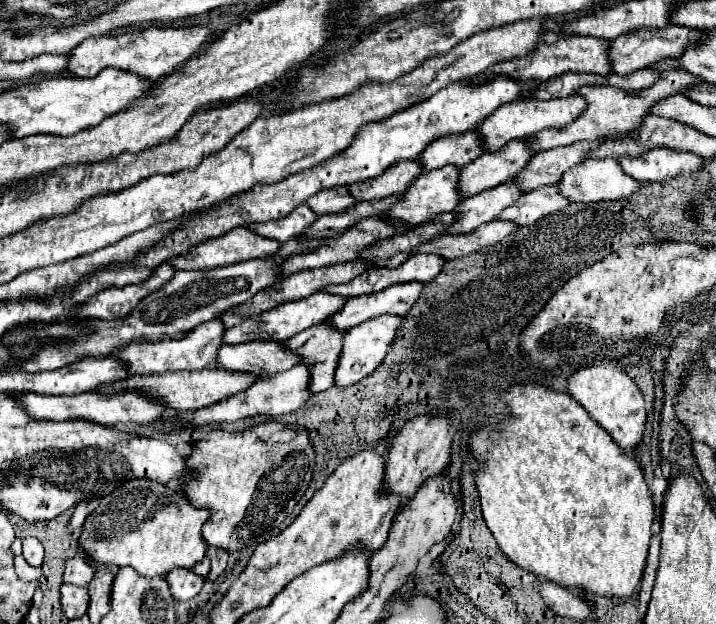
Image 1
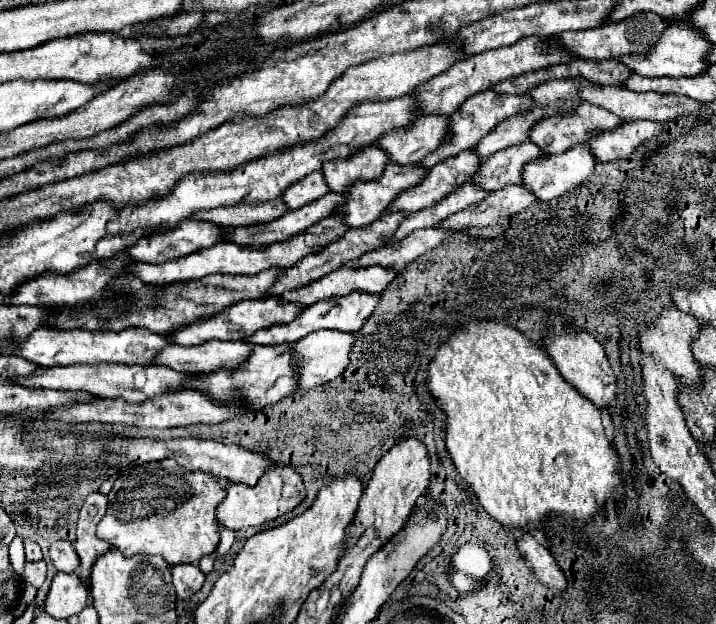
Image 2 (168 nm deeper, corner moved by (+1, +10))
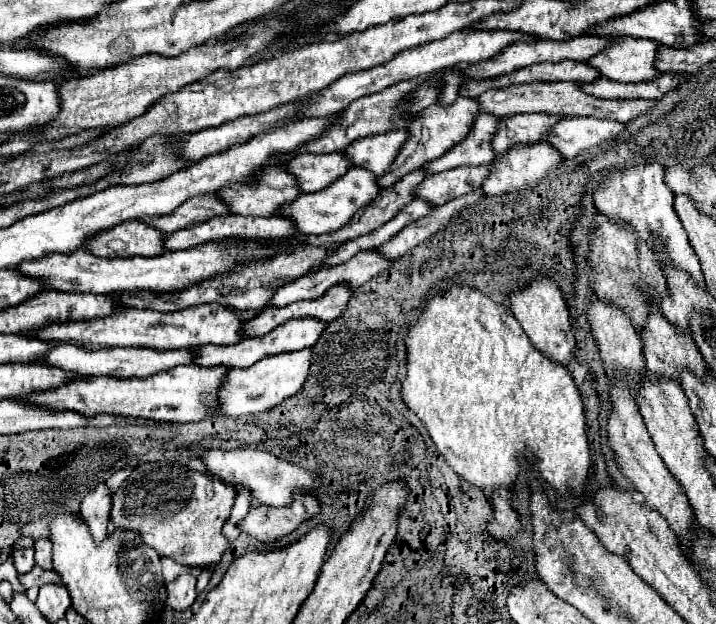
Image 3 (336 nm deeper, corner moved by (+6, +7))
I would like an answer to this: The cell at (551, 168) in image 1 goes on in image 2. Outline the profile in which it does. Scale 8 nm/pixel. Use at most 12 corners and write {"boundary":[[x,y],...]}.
{"boundary":[[533,142],[481,162],[473,182],[485,190],[521,184],[523,164],[547,154]]}

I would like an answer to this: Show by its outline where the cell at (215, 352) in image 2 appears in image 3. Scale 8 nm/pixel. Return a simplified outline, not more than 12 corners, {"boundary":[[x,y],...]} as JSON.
{"boundary":[[58,345],[46,363],[80,377],[146,379],[190,365],[188,349]]}

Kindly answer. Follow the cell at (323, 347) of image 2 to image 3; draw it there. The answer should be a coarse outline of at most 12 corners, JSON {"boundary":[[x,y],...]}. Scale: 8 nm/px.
{"boundary":[[312,349],[230,369],[220,415],[262,413],[300,391]]}

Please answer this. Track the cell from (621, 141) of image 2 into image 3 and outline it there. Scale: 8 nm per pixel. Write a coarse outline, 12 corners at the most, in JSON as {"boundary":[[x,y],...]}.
{"boundary":[[562,117],[548,143],[564,159],[616,137],[624,125]]}

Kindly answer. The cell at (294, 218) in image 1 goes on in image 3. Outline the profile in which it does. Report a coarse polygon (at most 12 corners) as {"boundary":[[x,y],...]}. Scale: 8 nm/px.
{"boundary":[[212,195],[188,199],[174,215],[142,219],[174,233],[192,223],[230,215]]}

